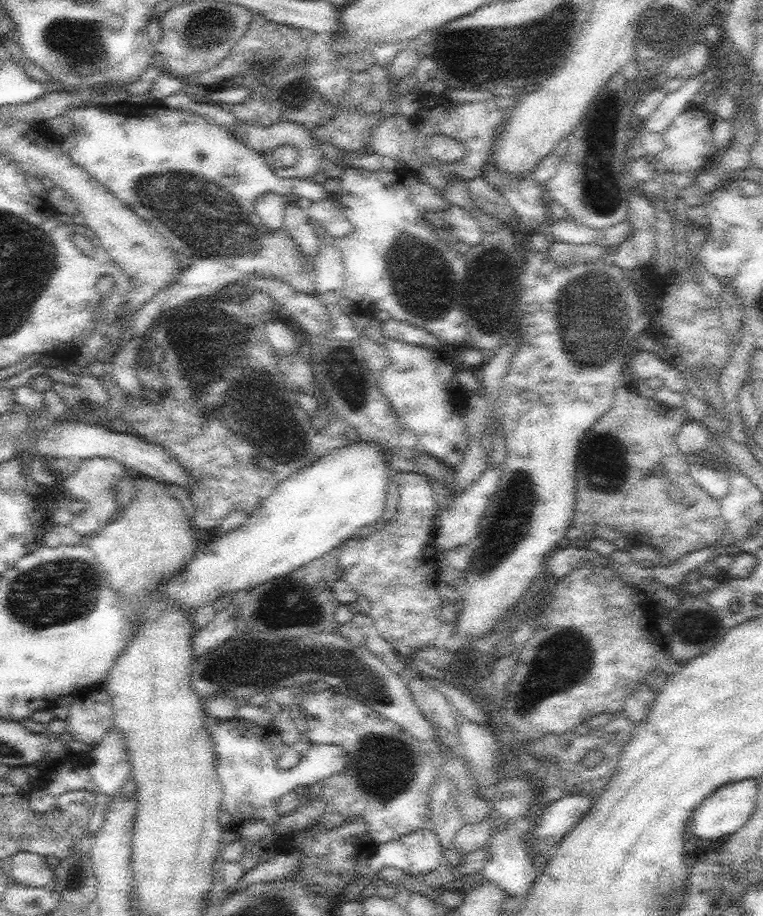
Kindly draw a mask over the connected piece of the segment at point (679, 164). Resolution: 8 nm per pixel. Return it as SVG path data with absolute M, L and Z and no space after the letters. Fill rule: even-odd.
M688 107L674 120L674 123L664 132L664 150L660 152L655 161L660 169L667 174L696 174L710 159L712 151L716 150L713 136L713 121L715 117L703 107L699 109Z

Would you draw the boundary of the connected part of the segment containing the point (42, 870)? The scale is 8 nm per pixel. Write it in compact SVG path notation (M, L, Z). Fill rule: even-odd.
M17 852L10 856L11 876L14 883L24 886L44 887L55 882L53 861L44 855L32 852Z

